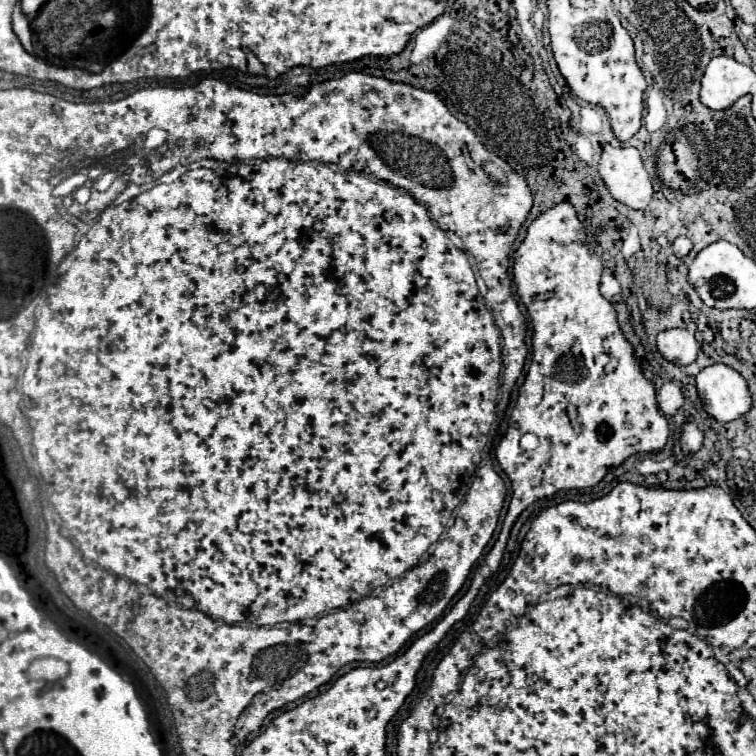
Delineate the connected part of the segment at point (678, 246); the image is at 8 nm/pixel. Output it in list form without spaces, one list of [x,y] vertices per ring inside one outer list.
[[[680,236],[680,238],[676,238],[676,240],[674,240],[674,254],[676,254],[678,258],[688,256],[688,252],[690,252],[690,250],[692,250],[692,242],[690,242],[688,238]]]

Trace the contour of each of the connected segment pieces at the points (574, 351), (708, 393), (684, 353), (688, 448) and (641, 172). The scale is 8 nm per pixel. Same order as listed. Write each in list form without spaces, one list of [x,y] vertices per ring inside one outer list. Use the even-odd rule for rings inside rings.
[[[558,204],[540,214],[530,226],[524,242],[514,252],[513,283],[520,300],[528,308],[532,322],[532,360],[524,384],[520,386],[516,406],[510,416],[508,432],[496,448],[500,468],[512,482],[512,500],[502,522],[500,536],[486,556],[486,566],[496,568],[502,560],[508,534],[516,518],[534,500],[552,496],[558,490],[582,490],[598,484],[606,470],[620,466],[628,456],[638,452],[660,452],[668,440],[670,428],[664,414],[658,410],[654,386],[644,378],[634,350],[618,328],[614,306],[600,294],[602,262],[592,252],[586,232],[576,218],[572,204]],[[568,404],[576,406],[576,424],[568,416]],[[532,432],[540,438],[536,450],[524,452],[518,444],[522,434]]]
[[[712,364],[700,370],[696,388],[704,410],[716,422],[732,422],[752,406],[746,380],[726,364]]]
[[[672,328],[672,330],[660,332],[656,338],[656,346],[658,346],[658,352],[676,366],[692,364],[700,352],[700,346],[698,346],[694,334],[690,334],[688,330],[682,330],[682,328]]]
[[[686,422],[680,430],[680,444],[682,444],[682,452],[684,454],[696,454],[700,448],[702,448],[702,440],[704,440],[704,434],[698,430],[696,424],[692,422]]]
[[[604,144],[604,152],[598,162],[598,174],[618,202],[634,210],[650,204],[652,182],[636,148]]]

